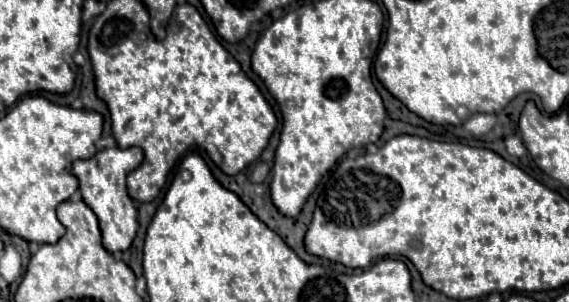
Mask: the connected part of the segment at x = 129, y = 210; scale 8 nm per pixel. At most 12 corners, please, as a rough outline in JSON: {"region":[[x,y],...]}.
{"region":[[139,147],[103,149],[71,173],[97,215],[103,247],[123,253],[137,233],[125,179]]}

